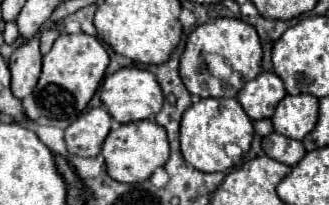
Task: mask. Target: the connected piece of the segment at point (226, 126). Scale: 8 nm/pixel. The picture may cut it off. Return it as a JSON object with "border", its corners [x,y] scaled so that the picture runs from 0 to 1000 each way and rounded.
{"border":[[[617,478],[581,507],[556,556],[550,751],[587,820],[611,839],[696,829],[708,810],[708,780],[714,795],[726,790],[742,756],[739,741],[757,732],[763,683],[769,683],[769,595],[714,478]]]}

